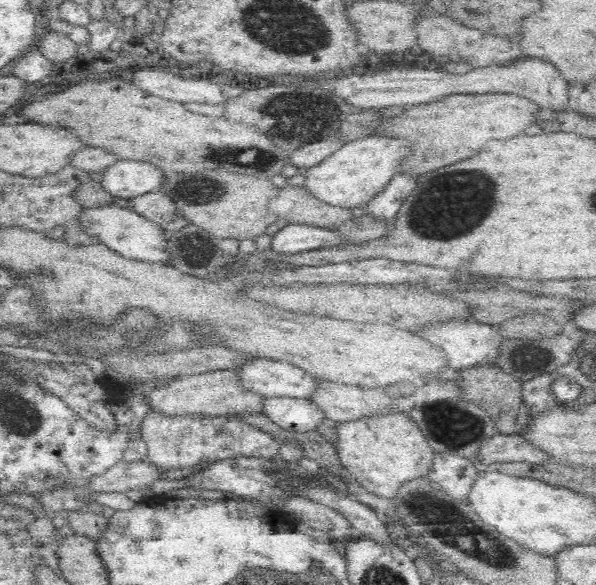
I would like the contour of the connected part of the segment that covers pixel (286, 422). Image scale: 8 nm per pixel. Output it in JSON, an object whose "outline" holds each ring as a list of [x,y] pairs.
{"outline":[[[267,397],[267,416],[279,426],[292,432],[310,432],[326,420],[327,414],[312,399]]]}

